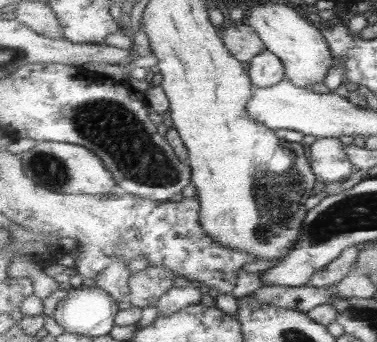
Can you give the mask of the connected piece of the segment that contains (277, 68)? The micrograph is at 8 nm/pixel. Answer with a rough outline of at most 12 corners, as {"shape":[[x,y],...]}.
{"shape":[[269,49],[247,63],[252,84],[275,86],[286,66]]}

